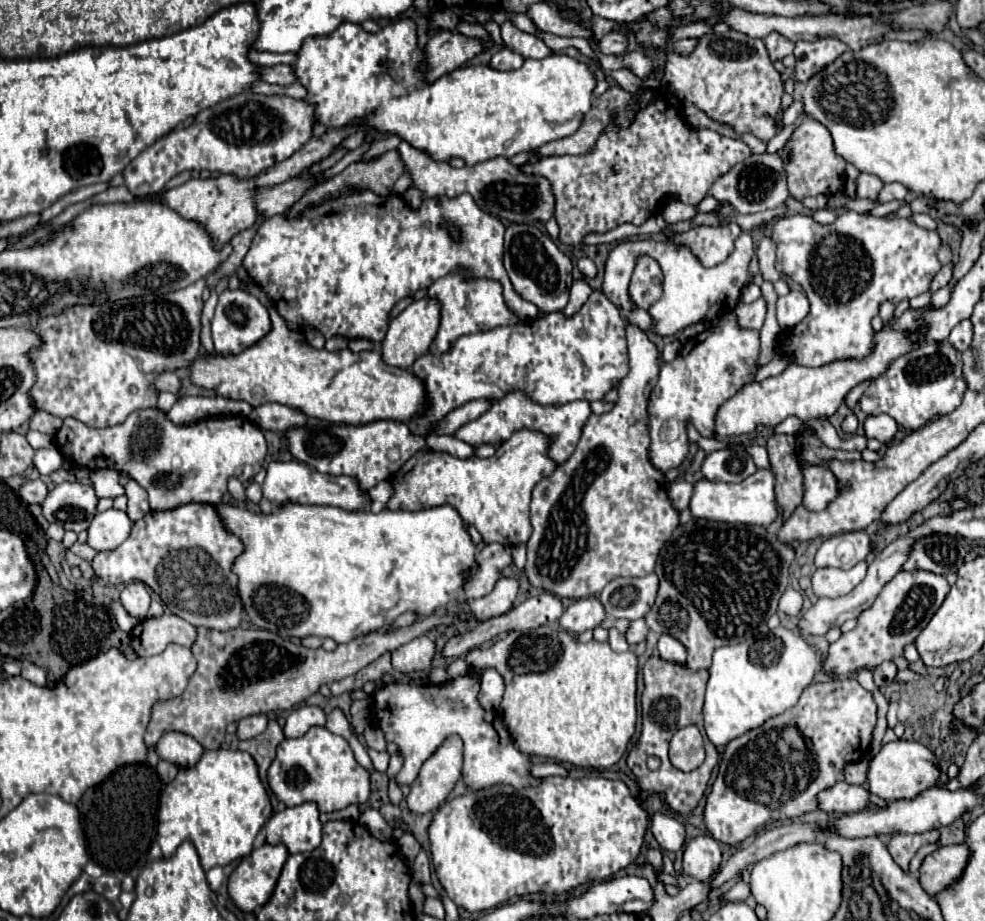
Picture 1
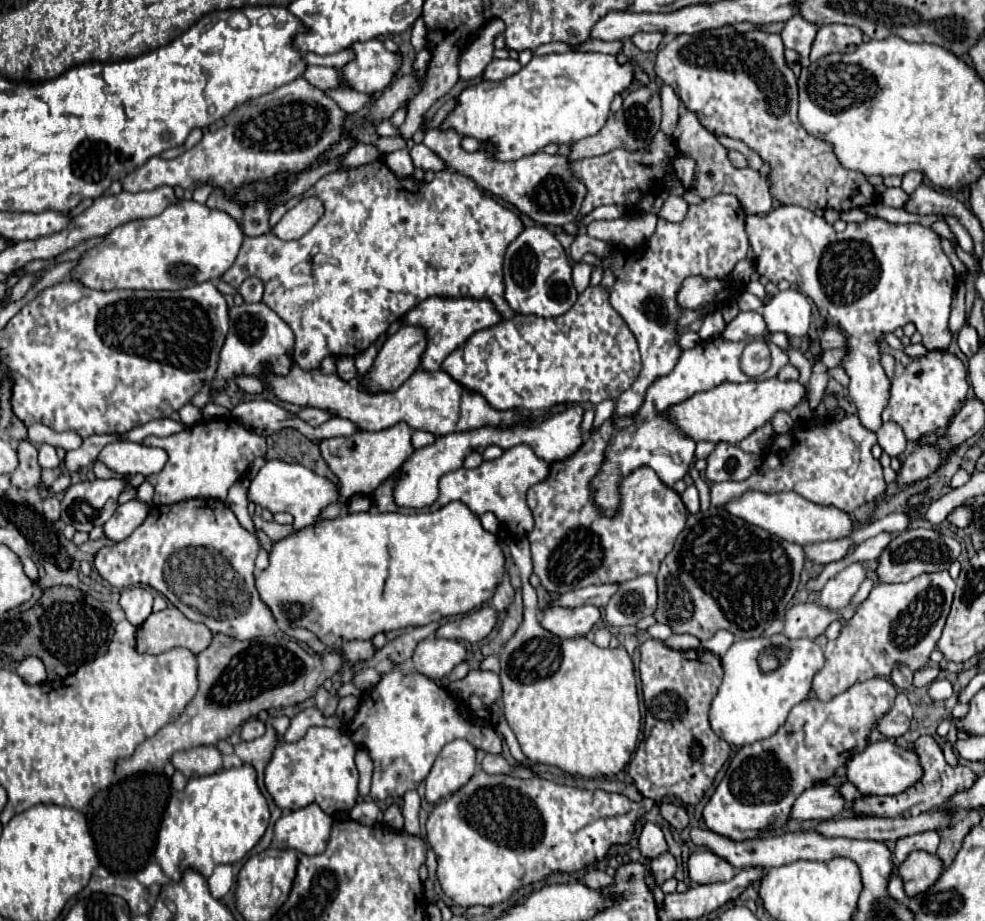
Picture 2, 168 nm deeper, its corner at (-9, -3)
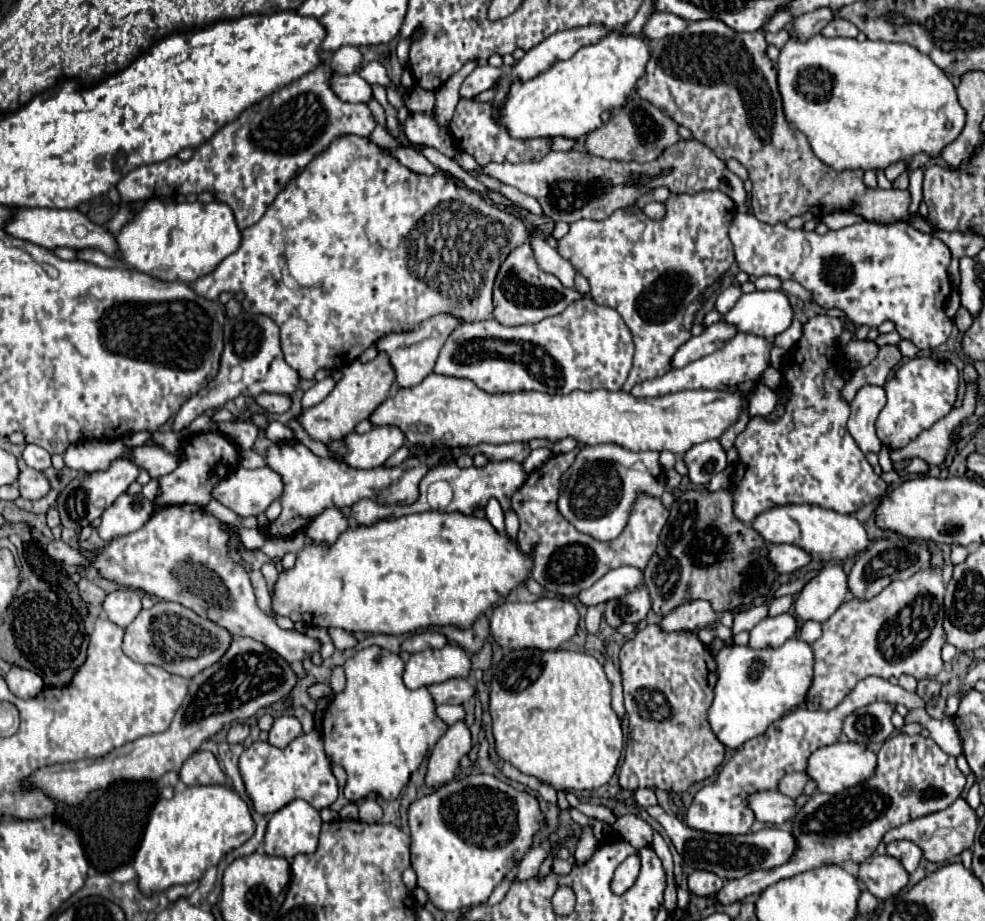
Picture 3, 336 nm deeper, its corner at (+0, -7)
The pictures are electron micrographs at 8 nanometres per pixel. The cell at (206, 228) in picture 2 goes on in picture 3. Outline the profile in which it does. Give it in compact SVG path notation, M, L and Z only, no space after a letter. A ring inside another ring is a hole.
M148 200L146 206L116 234L118 252L114 258L156 280L190 284L212 274L224 258L238 250L238 244L240 230L234 214L222 202L164 204L160 200Z

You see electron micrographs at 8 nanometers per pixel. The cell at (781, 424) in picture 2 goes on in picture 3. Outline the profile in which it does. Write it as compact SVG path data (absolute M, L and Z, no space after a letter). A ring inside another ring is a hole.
M762 382L748 394L748 400L750 400L750 404L748 404L748 414L752 416L752 418L756 418L756 416L768 416L772 410L774 410L774 406L776 406L776 392L774 390L770 390L768 386L764 386Z

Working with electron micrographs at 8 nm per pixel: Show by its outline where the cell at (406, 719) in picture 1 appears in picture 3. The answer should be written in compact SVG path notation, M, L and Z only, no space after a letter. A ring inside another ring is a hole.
M380 646L356 652L344 666L346 690L334 694L322 722L326 754L344 766L348 782L344 796L358 804L368 794L396 800L412 772L424 762L428 750L440 740L448 726L436 716L436 704L428 688L408 690L402 682L402 658Z

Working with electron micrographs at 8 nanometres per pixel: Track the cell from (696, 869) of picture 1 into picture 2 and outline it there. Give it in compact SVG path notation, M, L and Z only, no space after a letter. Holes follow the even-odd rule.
M699 850L689 858L689 876L697 884L725 882L735 876L735 870L729 862L715 856L709 850Z

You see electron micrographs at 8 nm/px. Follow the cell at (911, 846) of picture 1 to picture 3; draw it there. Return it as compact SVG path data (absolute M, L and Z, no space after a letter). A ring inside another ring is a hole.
M898 840L894 844L888 844L886 850L890 856L898 858L910 874L918 868L918 862L922 858L922 850L914 842L908 842L908 840Z

